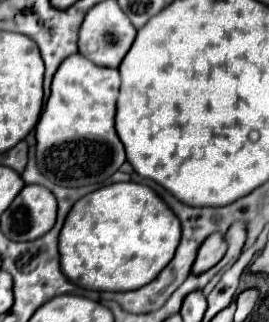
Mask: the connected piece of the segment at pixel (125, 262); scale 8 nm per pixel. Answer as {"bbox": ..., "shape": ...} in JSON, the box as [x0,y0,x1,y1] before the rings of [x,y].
{"bbox":[60,182,180,290],"shape":[[[116,182],[86,194],[72,206],[60,232],[60,266],[68,280],[86,290],[138,290],[174,258],[180,234],[180,220],[150,186]]]}

